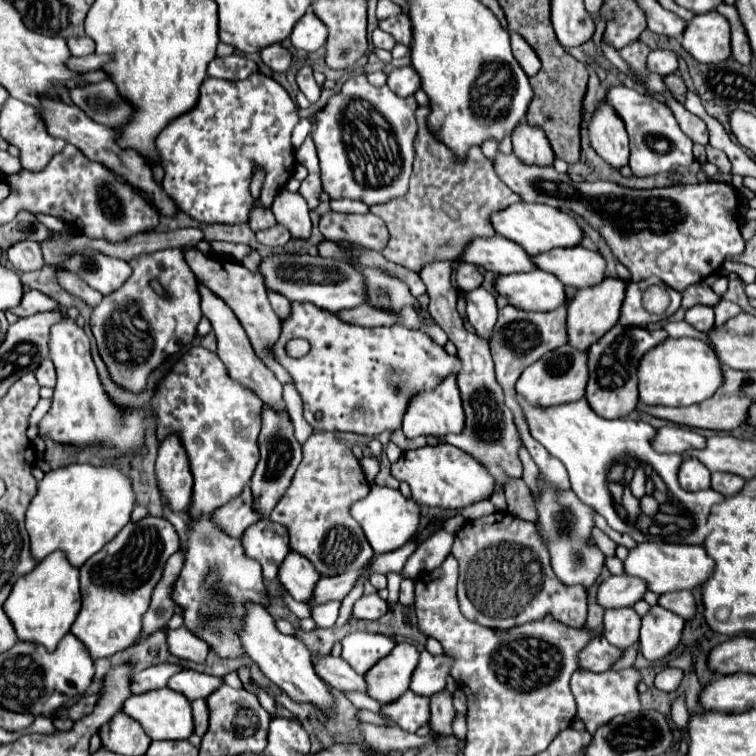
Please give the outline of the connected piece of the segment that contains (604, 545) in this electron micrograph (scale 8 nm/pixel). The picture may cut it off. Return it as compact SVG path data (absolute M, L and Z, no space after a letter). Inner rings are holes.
M597 527L593 528L592 533L594 540L601 551L603 551L606 556L614 556L617 544L613 542L609 537L607 537L607 535L605 535Z

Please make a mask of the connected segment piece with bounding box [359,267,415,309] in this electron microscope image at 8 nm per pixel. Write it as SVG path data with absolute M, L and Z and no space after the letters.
M359 269L367 279L369 303L383 309L401 309L405 305L415 303L415 297L409 293L407 285L401 283L399 279L389 279L385 273L377 269Z

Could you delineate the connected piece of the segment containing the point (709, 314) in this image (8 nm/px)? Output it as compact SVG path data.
M695 305L695 307L687 309L685 321L687 321L689 325L693 325L697 331L707 333L707 331L711 331L711 327L713 327L713 307Z

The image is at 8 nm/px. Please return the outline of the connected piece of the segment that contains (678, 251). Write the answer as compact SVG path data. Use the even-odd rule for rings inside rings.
M497 151L493 159L493 167L499 179L511 187L517 195L521 195L527 203L545 203L557 207L561 211L573 211L585 217L599 233L605 237L613 255L629 269L631 281L643 281L647 277L659 277L665 285L673 287L675 291L685 291L689 285L705 281L709 275L717 273L723 261L731 257L739 257L745 251L745 239L739 231L739 207L741 195L729 183L709 181L709 183L695 183L695 185L671 185L663 189L649 189L649 191L633 191L623 189L611 181L593 181L593 183L575 183L567 175L557 173L553 167L535 167L521 163L515 159L515 153L505 155Z

